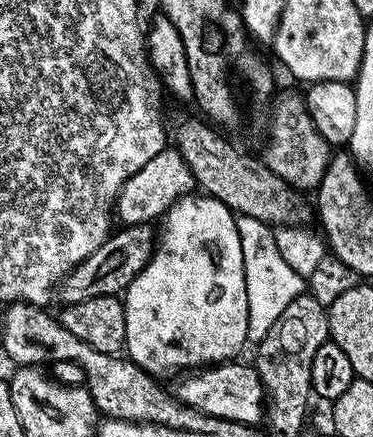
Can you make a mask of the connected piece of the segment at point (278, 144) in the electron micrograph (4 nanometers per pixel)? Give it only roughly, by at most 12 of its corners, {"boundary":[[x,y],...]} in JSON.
{"boundary":[[302,97],[274,103],[267,167],[314,191],[332,147]]}

